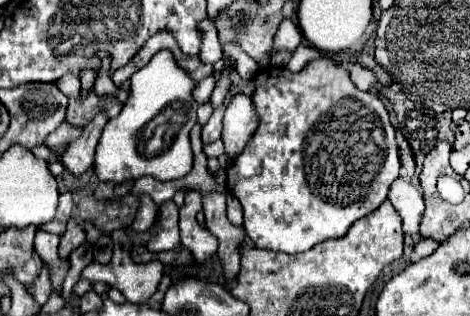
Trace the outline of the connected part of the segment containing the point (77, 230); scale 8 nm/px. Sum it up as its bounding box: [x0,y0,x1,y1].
[58,220,86,260]

